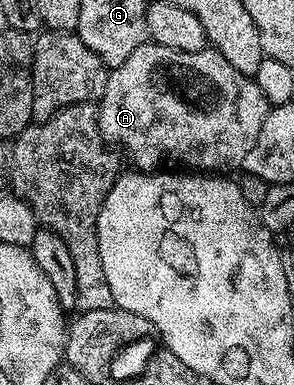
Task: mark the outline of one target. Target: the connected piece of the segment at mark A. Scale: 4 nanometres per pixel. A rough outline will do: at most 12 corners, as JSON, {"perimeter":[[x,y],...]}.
{"perimeter":[[141,44],[97,101],[138,170],[241,169],[272,105],[213,50]]}

